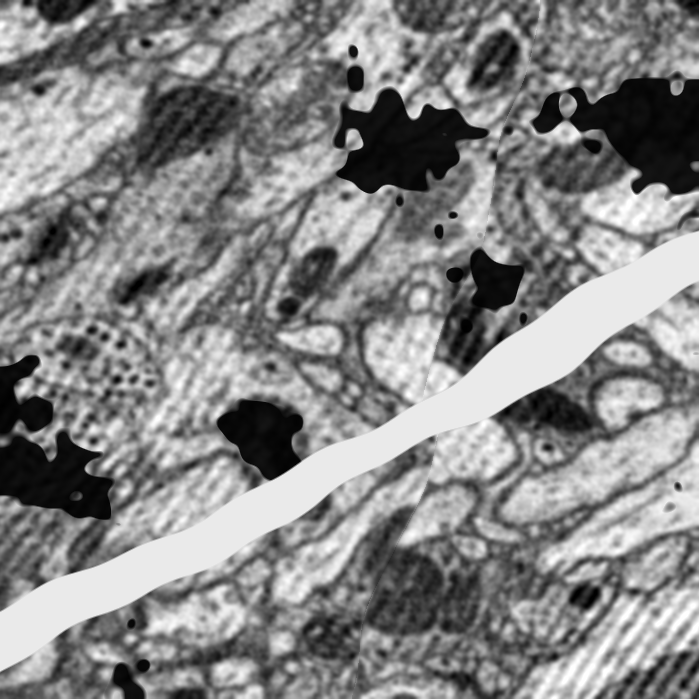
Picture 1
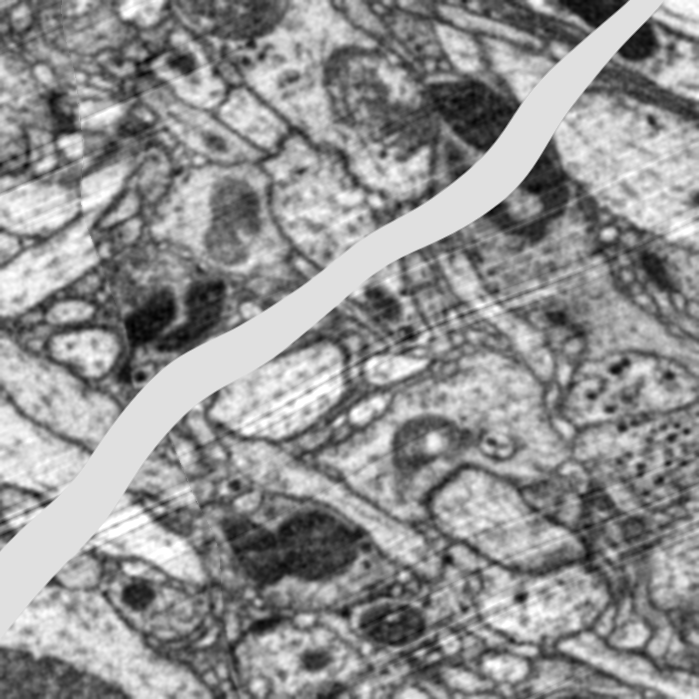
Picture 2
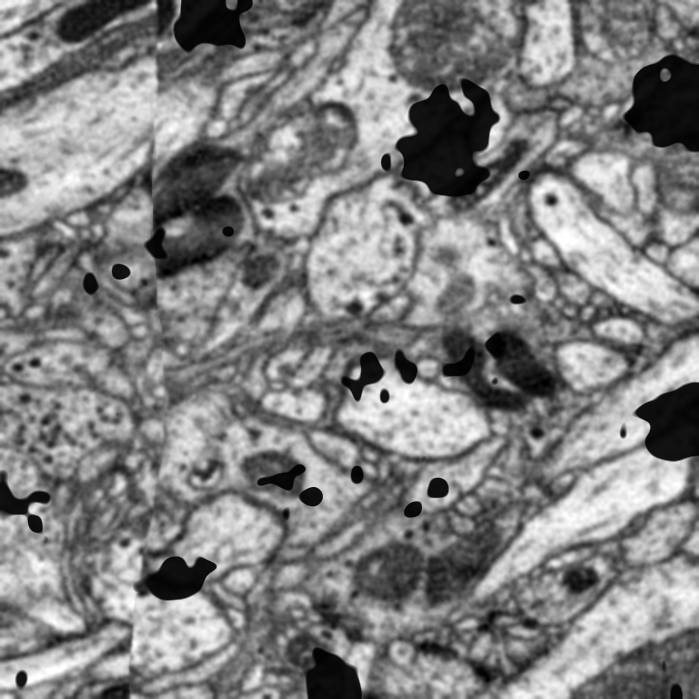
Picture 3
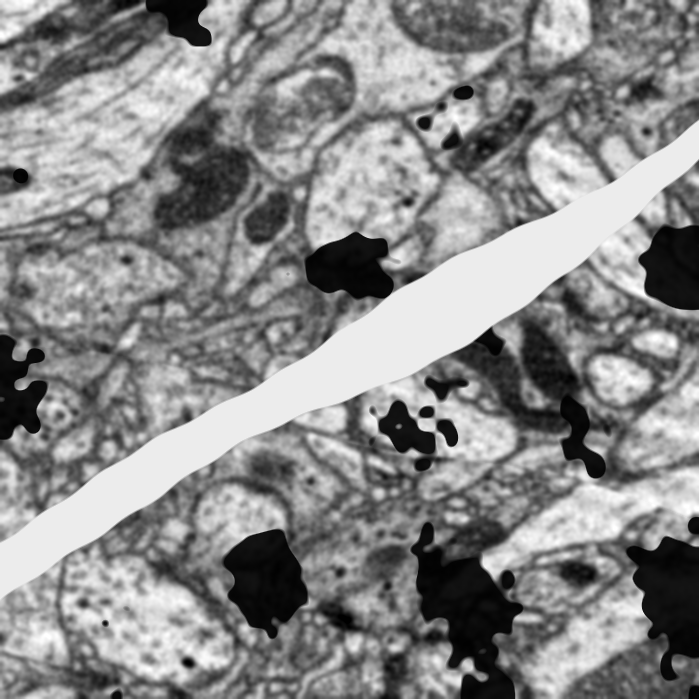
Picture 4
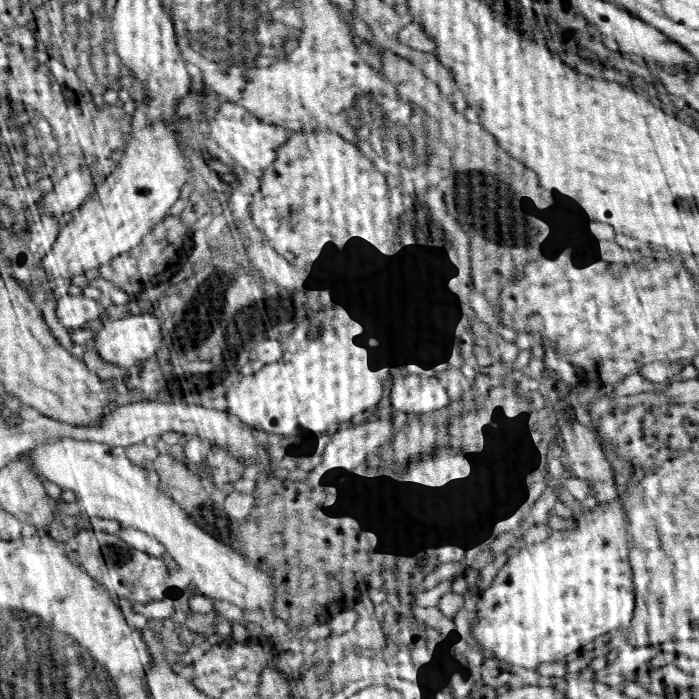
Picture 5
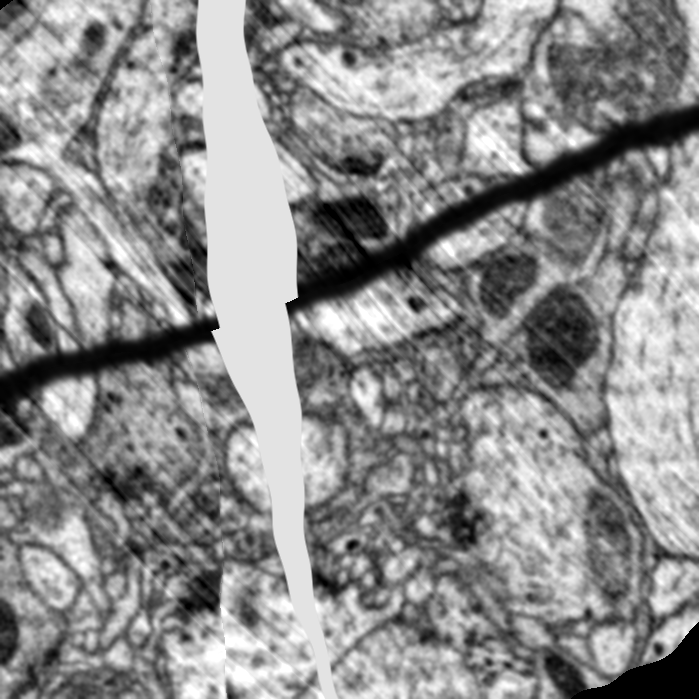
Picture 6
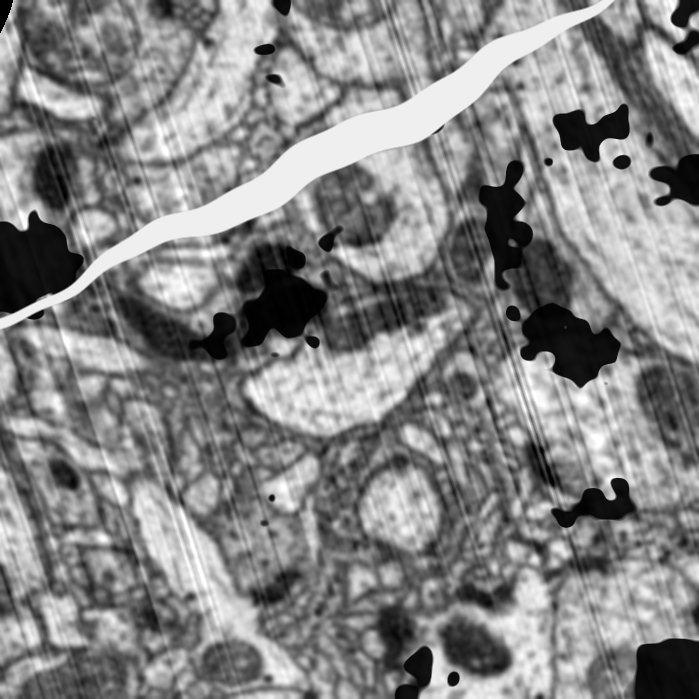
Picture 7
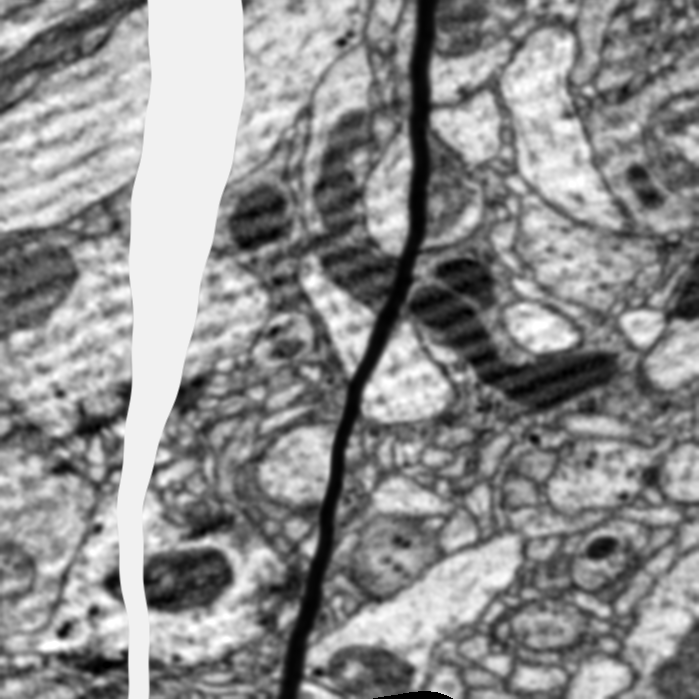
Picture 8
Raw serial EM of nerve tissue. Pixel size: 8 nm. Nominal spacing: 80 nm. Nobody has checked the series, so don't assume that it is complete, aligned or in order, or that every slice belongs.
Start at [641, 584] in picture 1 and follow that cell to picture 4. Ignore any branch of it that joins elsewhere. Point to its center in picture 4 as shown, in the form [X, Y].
[673, 527]

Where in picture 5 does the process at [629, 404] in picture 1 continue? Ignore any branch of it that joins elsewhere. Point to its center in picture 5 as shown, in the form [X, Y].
[125, 342]

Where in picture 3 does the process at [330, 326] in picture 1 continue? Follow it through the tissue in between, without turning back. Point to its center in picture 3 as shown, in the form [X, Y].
[307, 406]

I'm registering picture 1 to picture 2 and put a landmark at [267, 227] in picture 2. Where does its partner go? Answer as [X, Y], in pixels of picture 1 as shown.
[404, 213]

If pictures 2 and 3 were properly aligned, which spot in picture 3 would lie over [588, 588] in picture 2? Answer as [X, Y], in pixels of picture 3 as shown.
[118, 573]

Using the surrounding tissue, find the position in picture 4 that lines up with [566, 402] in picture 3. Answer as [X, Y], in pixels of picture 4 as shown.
[606, 419]

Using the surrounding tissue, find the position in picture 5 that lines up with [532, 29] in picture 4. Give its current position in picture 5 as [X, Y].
[174, 40]

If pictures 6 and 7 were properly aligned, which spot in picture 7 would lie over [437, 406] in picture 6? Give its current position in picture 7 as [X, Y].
[478, 404]

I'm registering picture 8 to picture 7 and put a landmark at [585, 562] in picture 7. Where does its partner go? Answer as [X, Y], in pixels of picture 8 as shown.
[68, 469]

